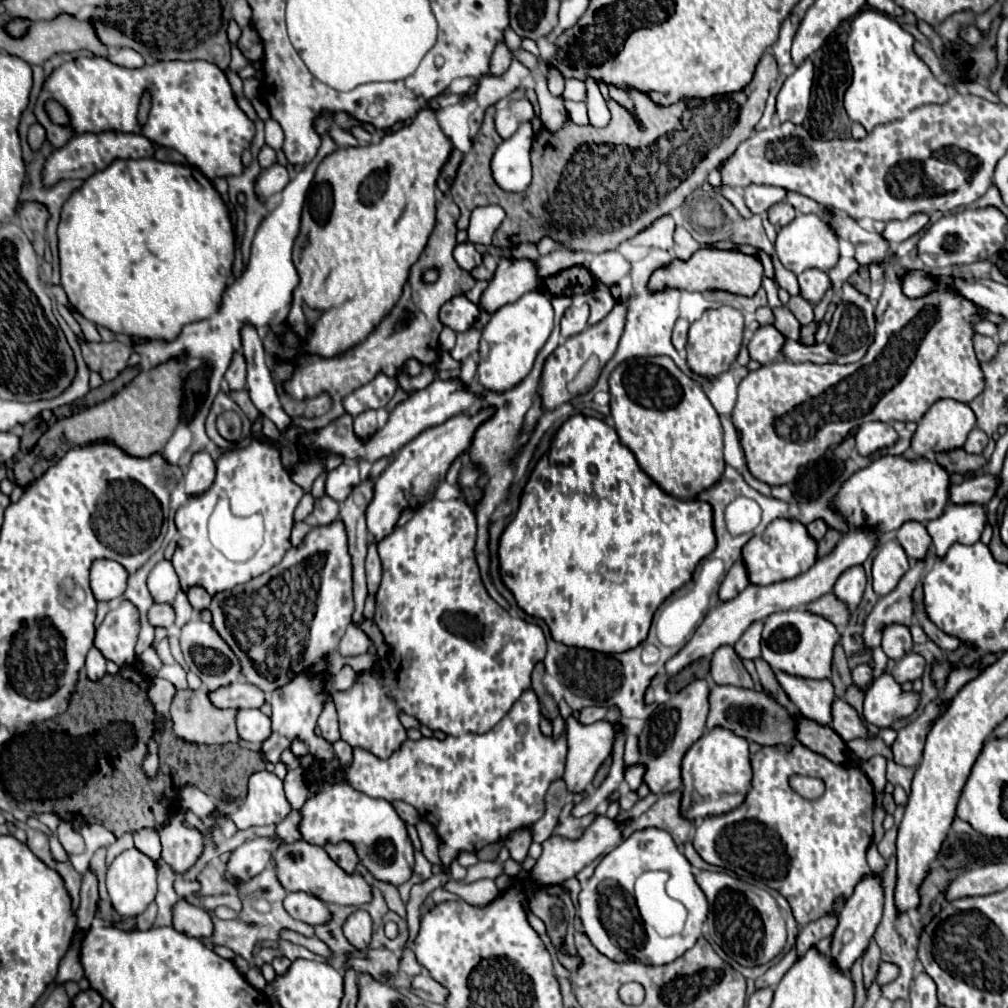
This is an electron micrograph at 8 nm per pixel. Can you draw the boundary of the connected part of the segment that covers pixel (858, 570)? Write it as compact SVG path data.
M861 565L857 567L849 567L849 571L843 571L833 587L833 593L837 595L837 599L841 599L849 611L855 611L861 597L863 597L863 591L865 591L865 571Z

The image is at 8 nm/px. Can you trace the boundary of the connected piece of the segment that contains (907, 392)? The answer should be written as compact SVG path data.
M829 211L825 221L833 227L833 233L839 239L847 239L855 247L855 259L861 265L885 261L887 277L883 295L875 307L875 339L869 345L869 351L863 359L849 365L837 363L791 363L787 359L779 359L775 363L763 365L757 371L749 371L747 377L739 383L739 397L733 409L733 425L743 433L743 449L747 457L749 471L769 483L775 485L792 484L799 475L800 468L811 461L817 461L825 455L831 445L841 443L855 427L867 421L919 421L925 411L939 399L955 399L961 403L971 403L985 387L985 377L979 367L979 361L973 351L973 321L977 321L977 307L951 291L951 275L939 275L939 289L921 299L909 299L901 291L901 275L907 269L899 269L895 259L887 255L889 243L883 235L875 231L863 229L857 221L849 217L841 217L835 211Z

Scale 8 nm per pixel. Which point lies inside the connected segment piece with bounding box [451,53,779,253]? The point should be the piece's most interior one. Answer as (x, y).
(632, 183)

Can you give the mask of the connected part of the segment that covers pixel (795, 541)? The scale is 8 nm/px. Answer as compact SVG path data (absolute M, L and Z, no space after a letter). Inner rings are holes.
M775 519L759 535L753 535L743 547L743 565L751 585L771 585L805 573L817 561L817 543L807 535L805 525L791 519Z

